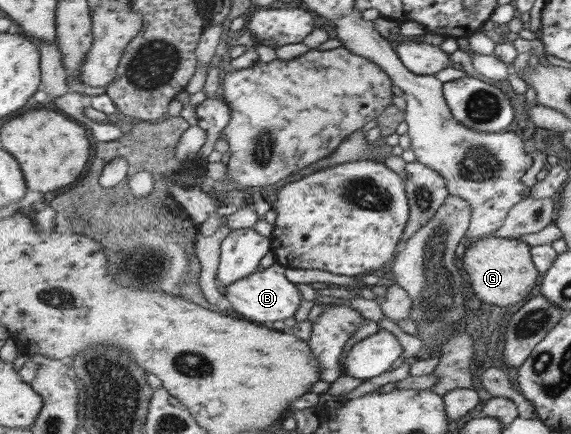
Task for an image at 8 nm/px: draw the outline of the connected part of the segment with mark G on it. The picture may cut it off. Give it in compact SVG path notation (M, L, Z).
M483 237L459 251L462 268L468 274L468 290L482 302L507 308L520 302L536 282L538 271L529 253L529 246L516 239Z

